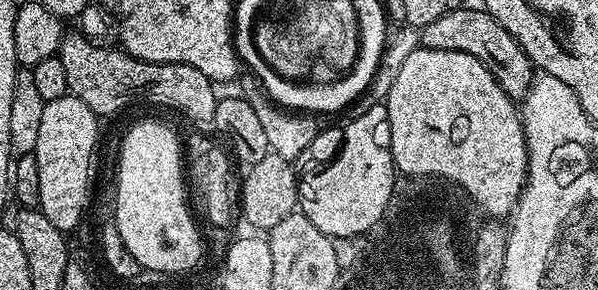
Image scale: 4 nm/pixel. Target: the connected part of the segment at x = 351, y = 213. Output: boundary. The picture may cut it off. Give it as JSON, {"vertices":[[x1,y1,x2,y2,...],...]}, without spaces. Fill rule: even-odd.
{"vertices":[[370,104,367,107,363,114,356,115,343,126,334,126,331,130,319,129,312,144,308,144,308,148,304,148,296,160,298,206,301,213,312,220,321,234,329,234,333,239,368,233,391,209,391,198,396,187,396,167,394,158,390,155,388,112,382,104]]}

